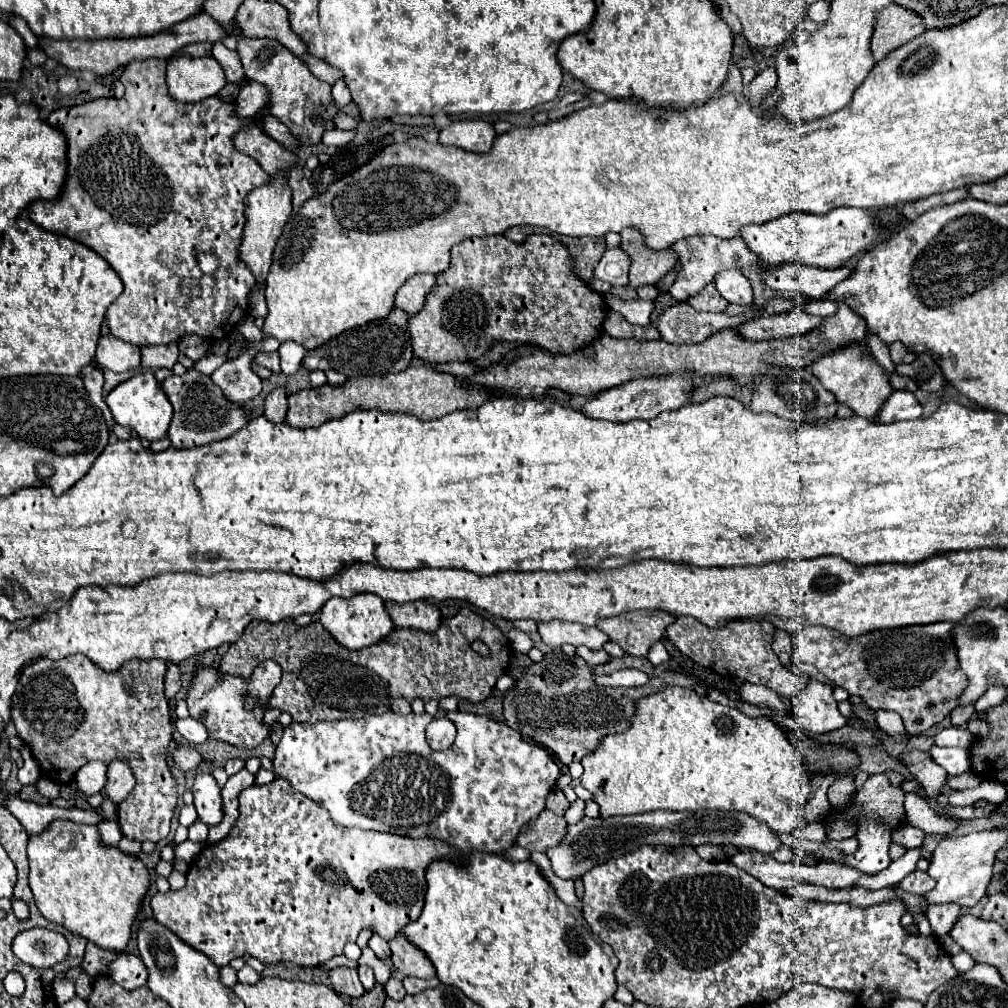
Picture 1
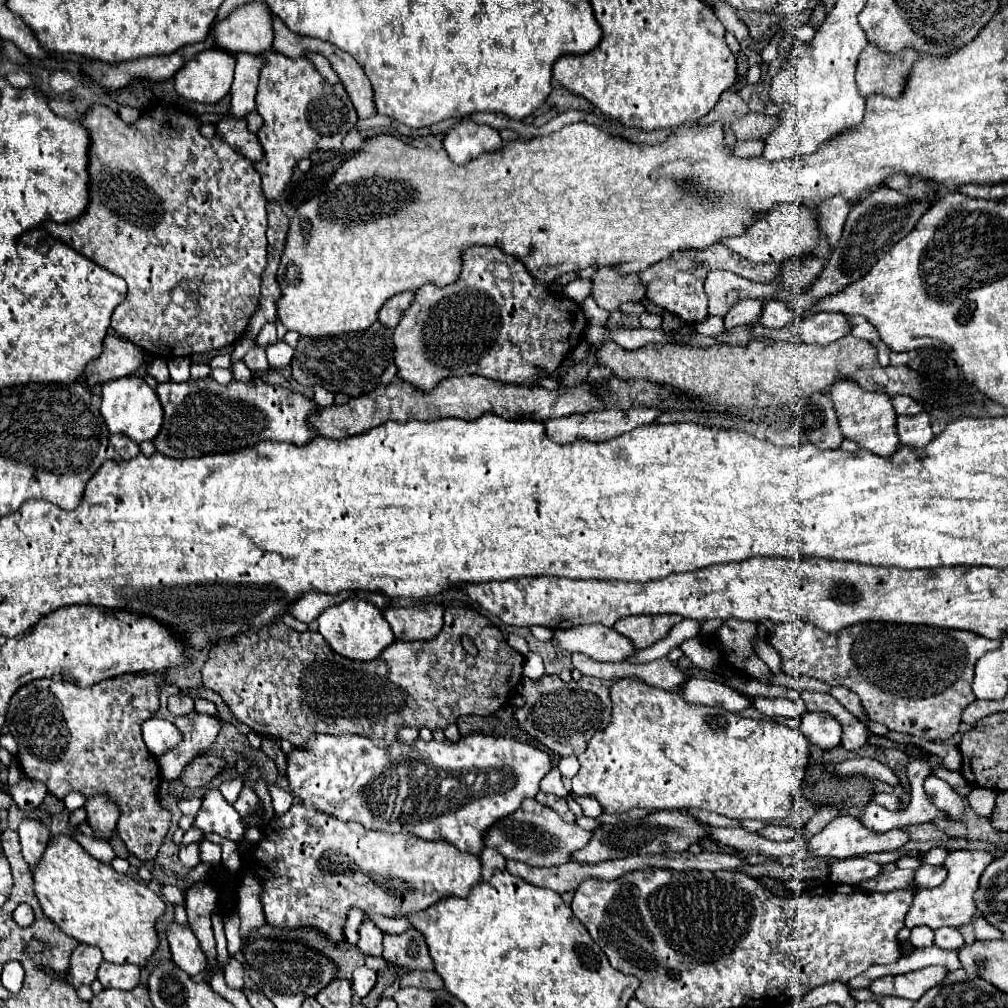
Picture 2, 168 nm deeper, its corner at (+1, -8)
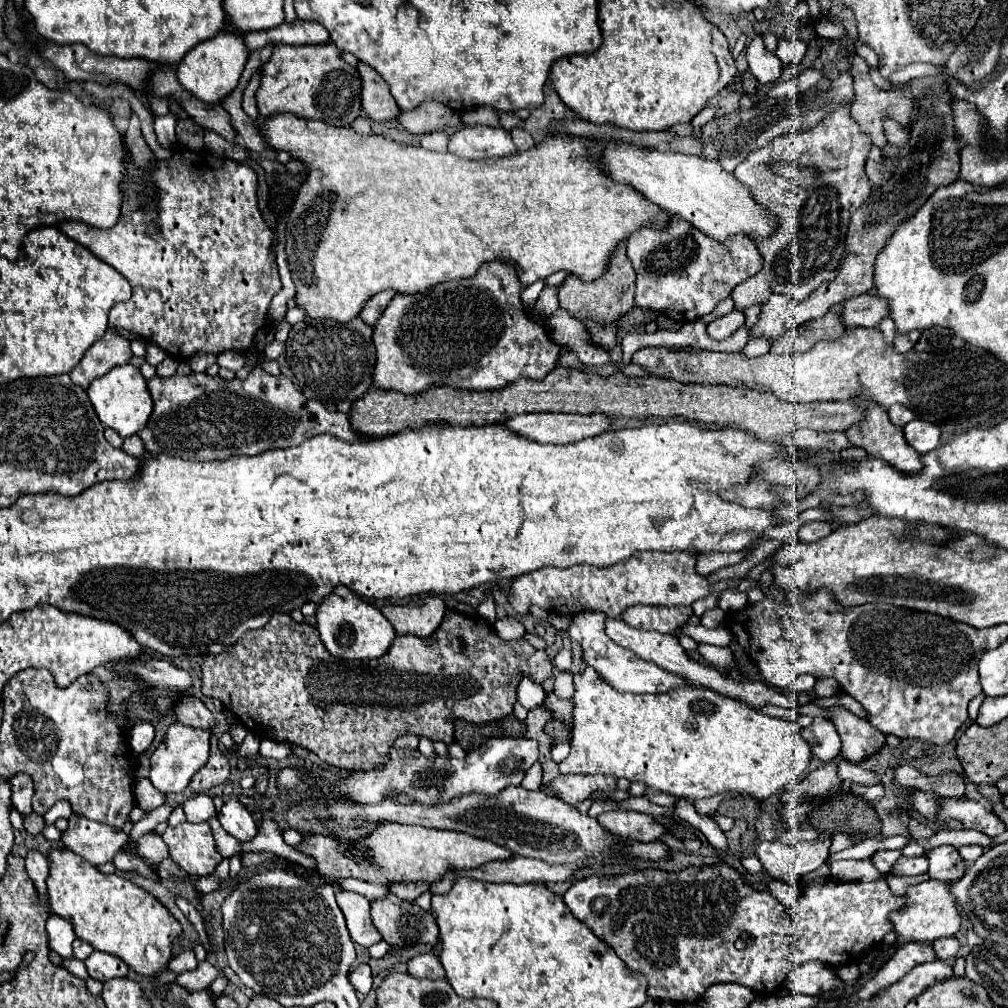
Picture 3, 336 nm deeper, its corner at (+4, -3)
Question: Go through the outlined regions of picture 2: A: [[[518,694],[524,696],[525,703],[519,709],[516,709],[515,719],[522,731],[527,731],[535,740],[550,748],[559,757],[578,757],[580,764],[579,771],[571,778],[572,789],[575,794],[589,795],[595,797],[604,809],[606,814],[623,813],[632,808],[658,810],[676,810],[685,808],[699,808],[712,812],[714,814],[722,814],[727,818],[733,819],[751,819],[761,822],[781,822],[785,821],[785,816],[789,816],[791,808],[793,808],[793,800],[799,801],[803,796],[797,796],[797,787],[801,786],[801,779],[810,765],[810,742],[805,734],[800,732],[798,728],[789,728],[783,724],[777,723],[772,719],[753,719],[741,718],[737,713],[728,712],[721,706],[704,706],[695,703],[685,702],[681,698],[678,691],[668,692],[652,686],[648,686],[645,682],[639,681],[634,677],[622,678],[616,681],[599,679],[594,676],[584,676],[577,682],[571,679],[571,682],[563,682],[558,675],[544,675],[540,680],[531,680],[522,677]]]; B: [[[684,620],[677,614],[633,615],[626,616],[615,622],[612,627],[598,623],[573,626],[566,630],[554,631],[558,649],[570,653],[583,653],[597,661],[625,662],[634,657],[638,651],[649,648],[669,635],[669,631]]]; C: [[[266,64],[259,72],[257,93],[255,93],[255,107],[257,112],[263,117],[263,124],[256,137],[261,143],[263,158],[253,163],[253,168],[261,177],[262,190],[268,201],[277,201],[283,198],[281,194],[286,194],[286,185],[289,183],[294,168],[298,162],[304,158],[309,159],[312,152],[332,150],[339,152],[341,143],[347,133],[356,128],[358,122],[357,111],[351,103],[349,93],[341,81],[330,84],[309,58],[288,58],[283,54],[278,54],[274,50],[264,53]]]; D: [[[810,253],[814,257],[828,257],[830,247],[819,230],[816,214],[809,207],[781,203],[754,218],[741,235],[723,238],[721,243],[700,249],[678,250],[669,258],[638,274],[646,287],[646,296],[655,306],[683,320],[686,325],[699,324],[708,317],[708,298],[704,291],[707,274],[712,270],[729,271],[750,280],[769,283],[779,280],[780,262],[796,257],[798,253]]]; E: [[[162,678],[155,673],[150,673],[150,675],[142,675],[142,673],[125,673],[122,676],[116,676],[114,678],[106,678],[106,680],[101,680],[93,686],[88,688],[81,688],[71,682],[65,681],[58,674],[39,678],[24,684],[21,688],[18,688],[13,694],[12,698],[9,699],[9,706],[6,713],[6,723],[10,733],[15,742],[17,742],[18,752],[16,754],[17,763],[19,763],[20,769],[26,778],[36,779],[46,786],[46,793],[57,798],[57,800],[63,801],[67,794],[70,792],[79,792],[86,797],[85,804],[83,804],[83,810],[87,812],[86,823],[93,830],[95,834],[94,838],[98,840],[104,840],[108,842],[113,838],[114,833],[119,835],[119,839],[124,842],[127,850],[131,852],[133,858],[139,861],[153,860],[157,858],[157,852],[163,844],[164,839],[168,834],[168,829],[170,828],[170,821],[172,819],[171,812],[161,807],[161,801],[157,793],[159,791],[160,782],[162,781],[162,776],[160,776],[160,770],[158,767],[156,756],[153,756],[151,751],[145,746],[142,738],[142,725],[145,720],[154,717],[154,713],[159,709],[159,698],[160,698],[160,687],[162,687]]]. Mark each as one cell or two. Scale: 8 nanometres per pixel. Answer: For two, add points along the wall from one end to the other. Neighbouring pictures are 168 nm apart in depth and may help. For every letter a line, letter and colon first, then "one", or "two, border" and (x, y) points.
A: two, border (614, 681), (608, 689), (611, 703), (608, 724), (586, 743), (584, 750), (578, 757)
B: two, border (612, 626), (618, 633), (625, 635), (638, 650)
C: one
D: two, border (719, 243), (738, 253), (744, 259), (753, 262), (770, 261), (779, 263)
E: two, border (86, 799), (95, 794), (102, 794), (118, 808), (119, 812), (115, 825), (116, 832)

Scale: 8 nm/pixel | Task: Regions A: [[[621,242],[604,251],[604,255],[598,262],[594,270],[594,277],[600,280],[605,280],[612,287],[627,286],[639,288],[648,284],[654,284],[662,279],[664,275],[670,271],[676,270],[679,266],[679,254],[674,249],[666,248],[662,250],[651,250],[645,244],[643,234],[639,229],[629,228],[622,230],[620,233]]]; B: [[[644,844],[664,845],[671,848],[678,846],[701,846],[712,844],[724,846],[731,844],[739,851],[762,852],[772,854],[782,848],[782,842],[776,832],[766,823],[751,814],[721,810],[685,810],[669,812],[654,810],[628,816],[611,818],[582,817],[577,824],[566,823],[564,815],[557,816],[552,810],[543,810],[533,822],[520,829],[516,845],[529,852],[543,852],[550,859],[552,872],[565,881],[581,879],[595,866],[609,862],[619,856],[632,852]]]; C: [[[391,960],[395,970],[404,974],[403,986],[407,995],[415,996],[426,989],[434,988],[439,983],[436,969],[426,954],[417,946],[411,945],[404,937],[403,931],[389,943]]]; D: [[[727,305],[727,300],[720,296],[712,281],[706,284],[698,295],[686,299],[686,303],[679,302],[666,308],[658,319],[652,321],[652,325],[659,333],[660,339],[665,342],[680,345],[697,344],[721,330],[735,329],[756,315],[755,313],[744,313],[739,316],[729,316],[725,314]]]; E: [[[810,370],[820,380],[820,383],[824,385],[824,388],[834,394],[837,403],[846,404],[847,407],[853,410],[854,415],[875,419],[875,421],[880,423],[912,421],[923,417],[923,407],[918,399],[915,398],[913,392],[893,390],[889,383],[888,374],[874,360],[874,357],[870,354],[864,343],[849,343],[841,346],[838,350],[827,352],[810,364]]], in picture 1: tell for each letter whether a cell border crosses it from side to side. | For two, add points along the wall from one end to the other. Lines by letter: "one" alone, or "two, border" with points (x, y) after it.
A: two, border (618, 245), (631, 259), (628, 272), (629, 284)
B: two, border (568, 824), (565, 834), (559, 843), (556, 846), (550, 847), (546, 852)
C: two, border (405, 977), (413, 976), (421, 979), (436, 977)
D: two, border (686, 303), (698, 311), (724, 313)
E: two, border (893, 390), (877, 410), (875, 418)

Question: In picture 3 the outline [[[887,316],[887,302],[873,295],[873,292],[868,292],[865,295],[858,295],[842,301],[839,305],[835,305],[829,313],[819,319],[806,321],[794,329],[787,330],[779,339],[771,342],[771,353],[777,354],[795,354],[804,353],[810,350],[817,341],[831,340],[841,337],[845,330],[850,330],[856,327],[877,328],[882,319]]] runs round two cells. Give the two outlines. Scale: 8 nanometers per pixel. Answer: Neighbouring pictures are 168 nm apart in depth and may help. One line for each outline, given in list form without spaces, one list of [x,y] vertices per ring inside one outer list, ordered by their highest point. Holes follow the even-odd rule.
[[[868,292],[842,301],[835,305],[835,312],[839,314],[844,330],[856,327],[877,328],[882,319],[887,316],[887,302]]]
[[[835,308],[819,319],[806,321],[794,329],[787,330],[779,339],[771,342],[771,353],[795,354],[810,350],[817,341],[831,340],[845,333]]]

